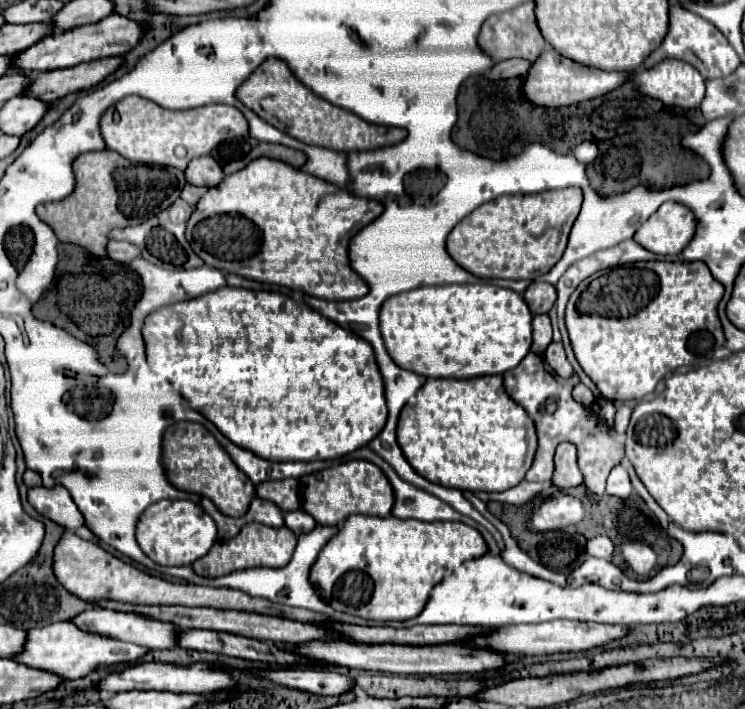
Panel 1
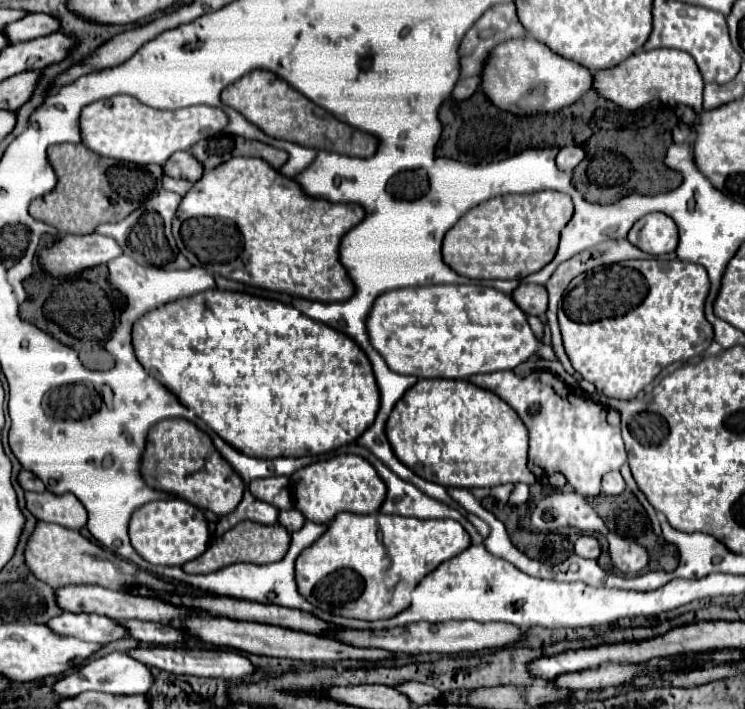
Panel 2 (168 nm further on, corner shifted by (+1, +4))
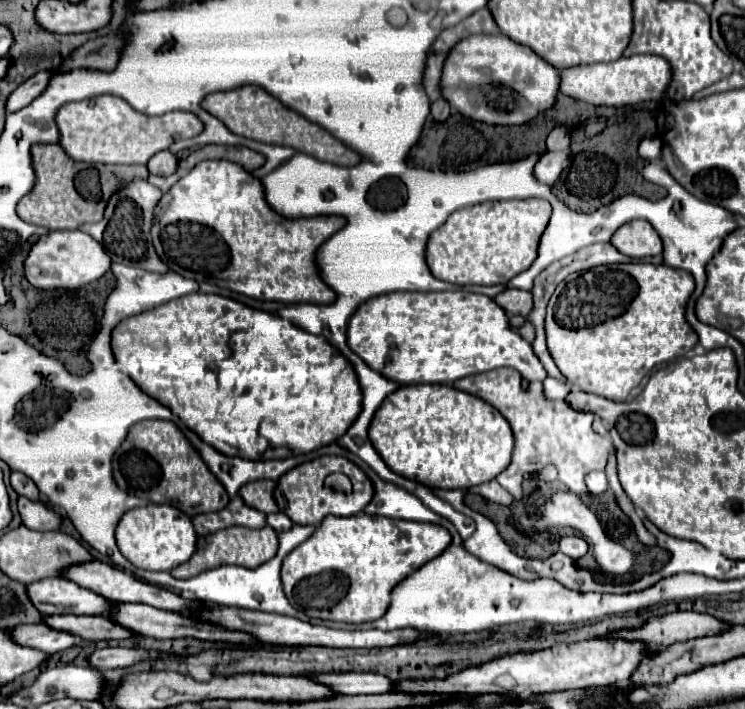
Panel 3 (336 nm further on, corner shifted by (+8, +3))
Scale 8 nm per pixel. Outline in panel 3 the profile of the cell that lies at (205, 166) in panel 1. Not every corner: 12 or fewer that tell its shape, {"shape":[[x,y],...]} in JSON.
{"shape":[[158,152],[148,160],[150,174],[170,176],[176,170],[174,154]]}

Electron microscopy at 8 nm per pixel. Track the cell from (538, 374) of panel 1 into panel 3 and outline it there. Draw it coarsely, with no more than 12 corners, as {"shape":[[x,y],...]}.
{"shape":[[496,368],[452,386],[486,400],[516,444],[496,480],[510,494],[526,472],[556,464],[578,496],[614,448],[594,414],[524,390]]}

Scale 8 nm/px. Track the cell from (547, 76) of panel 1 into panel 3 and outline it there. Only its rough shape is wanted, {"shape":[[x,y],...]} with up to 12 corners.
{"shape":[[500,34],[460,40],[452,112],[514,126],[556,102],[560,74]]}

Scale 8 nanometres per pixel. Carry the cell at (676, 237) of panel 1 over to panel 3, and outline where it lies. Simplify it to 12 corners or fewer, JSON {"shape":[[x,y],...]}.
{"shape":[[652,224],[620,226],[610,242],[630,258],[662,254]]}

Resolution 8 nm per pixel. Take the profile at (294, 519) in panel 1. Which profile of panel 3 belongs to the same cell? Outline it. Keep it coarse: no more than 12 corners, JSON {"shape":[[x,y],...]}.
{"shape":[[284,512],[266,516],[268,526],[276,532],[292,528],[290,520]]}

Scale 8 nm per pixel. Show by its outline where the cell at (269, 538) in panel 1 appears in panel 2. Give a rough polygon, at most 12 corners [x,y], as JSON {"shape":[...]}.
{"shape":[[241,521],[189,571],[217,571],[233,563],[281,561],[291,535],[275,525]]}

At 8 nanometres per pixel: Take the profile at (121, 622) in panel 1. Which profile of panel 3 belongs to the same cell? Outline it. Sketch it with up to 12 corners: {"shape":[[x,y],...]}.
{"shape":[[20,624],[18,644],[46,654],[66,650],[76,636],[46,624]]}

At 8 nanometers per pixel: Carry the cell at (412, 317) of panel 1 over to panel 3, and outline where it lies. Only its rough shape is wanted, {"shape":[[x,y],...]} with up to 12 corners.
{"shape":[[394,292],[346,342],[396,384],[546,370],[492,298]]}

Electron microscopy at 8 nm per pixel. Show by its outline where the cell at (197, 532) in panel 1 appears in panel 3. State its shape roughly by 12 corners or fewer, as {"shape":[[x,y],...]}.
{"shape":[[170,504],[128,510],[116,544],[136,568],[190,560],[196,532]]}

